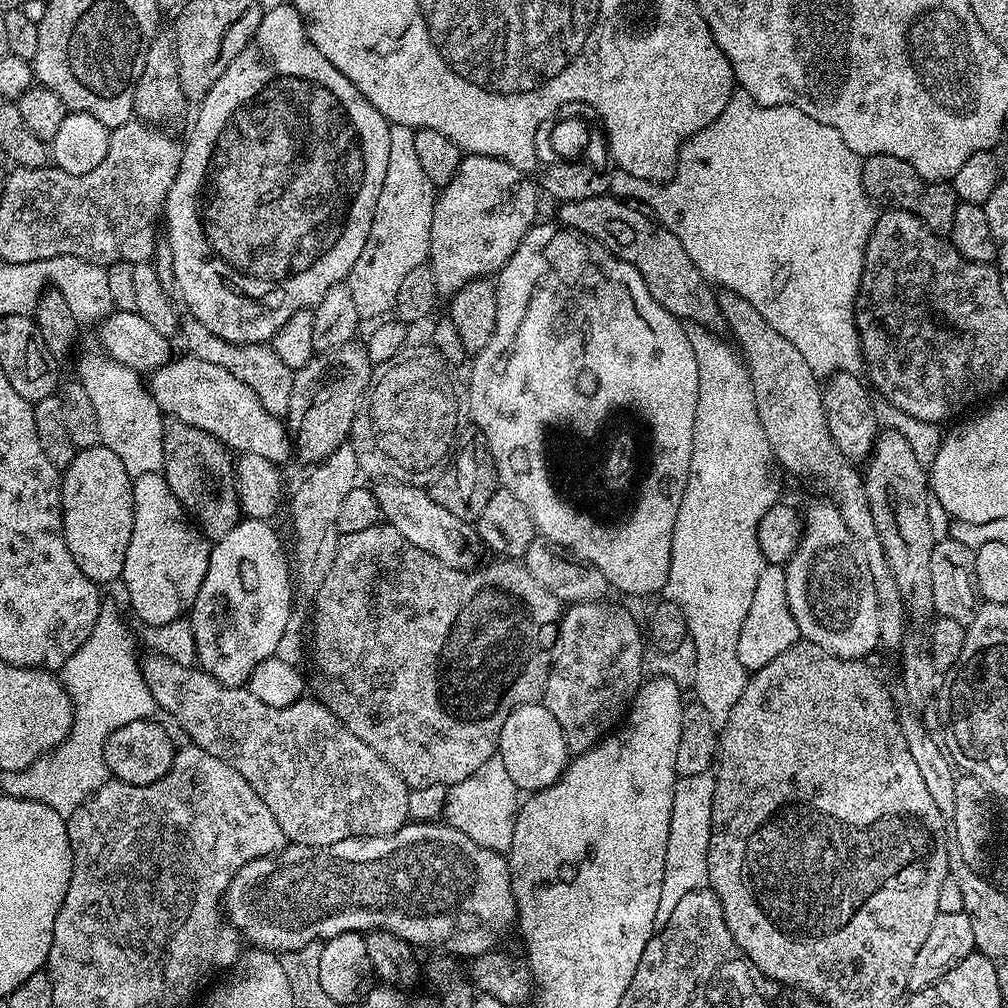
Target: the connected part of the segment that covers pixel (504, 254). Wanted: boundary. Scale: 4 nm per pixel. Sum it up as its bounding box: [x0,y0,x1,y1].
[427,154,538,298]

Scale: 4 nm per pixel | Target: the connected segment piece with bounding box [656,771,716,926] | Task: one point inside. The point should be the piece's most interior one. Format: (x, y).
(687, 848)

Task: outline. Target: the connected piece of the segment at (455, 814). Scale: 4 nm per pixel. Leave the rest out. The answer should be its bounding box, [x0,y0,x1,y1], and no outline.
[443,754,520,854]

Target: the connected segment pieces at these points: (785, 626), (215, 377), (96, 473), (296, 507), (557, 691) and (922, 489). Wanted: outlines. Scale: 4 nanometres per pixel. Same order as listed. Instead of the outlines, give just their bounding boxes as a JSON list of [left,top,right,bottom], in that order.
[[738,566,801,673],[150,354,294,465],[60,446,134,586],[290,442,361,594],[542,599,646,754],[862,430,934,617]]

